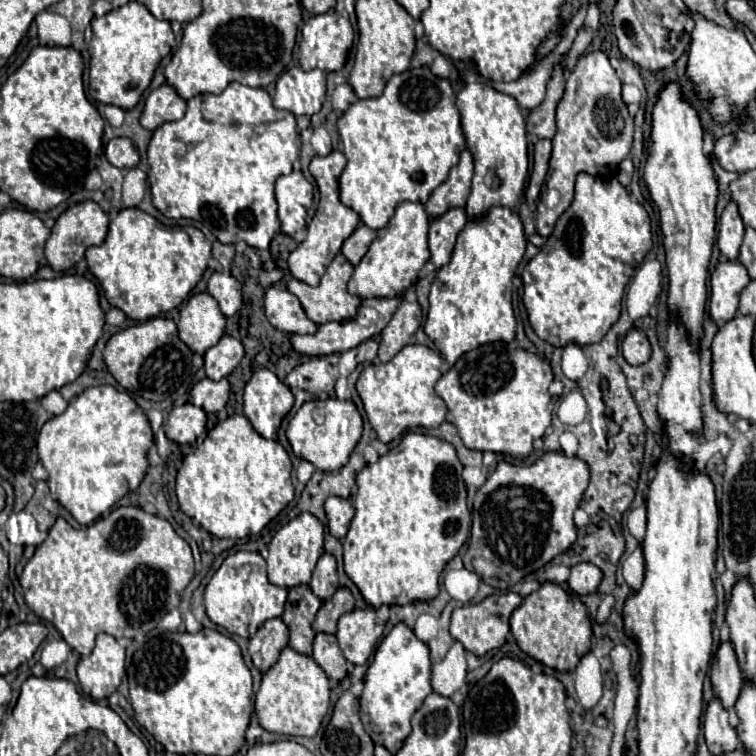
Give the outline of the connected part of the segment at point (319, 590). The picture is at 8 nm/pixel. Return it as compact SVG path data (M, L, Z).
M324 554L312 574L310 580L310 590L322 600L326 602L328 598L332 598L332 594L338 590L338 574L336 574L336 560L330 554Z

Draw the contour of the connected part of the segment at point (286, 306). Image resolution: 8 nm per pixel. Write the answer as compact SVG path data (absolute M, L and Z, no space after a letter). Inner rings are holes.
M270 286L264 294L264 314L268 322L286 334L314 334L316 324L308 320L298 298L288 290Z

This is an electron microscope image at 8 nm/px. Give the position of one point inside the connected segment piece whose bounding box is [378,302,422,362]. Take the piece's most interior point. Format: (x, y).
(406, 320)

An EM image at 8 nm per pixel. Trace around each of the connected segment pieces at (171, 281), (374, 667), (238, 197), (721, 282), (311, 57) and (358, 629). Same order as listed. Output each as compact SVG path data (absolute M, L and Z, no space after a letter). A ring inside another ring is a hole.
M124 208L110 222L104 244L86 250L86 262L110 306L120 308L136 322L144 322L188 298L206 270L210 248L208 238L194 226L168 228L140 208Z
M396 624L376 648L374 660L364 676L364 692L360 696L360 718L374 744L380 744L390 754L396 754L412 730L412 714L424 704L424 698L430 692L428 646L420 642L408 626Z
M232 82L222 94L198 94L190 98L182 120L166 122L154 130L148 146L148 182L152 204L168 218L190 218L200 222L222 244L244 240L252 248L266 250L272 236L280 228L274 200L274 182L278 176L292 172L292 164L298 154L300 138L296 132L294 114L276 110L266 90ZM228 124L238 126L238 130L222 132L220 126Z
M720 260L710 276L712 296L710 296L710 316L716 322L732 320L738 312L738 300L742 288L750 282L748 270L740 260L728 262Z
M334 10L312 16L302 28L298 52L302 70L342 70L348 50L353 46L354 36L351 23L340 18L340 14Z
M364 608L348 612L340 618L336 638L348 662L364 664L374 652L374 646L382 636L382 632L384 622L378 620L374 608Z

